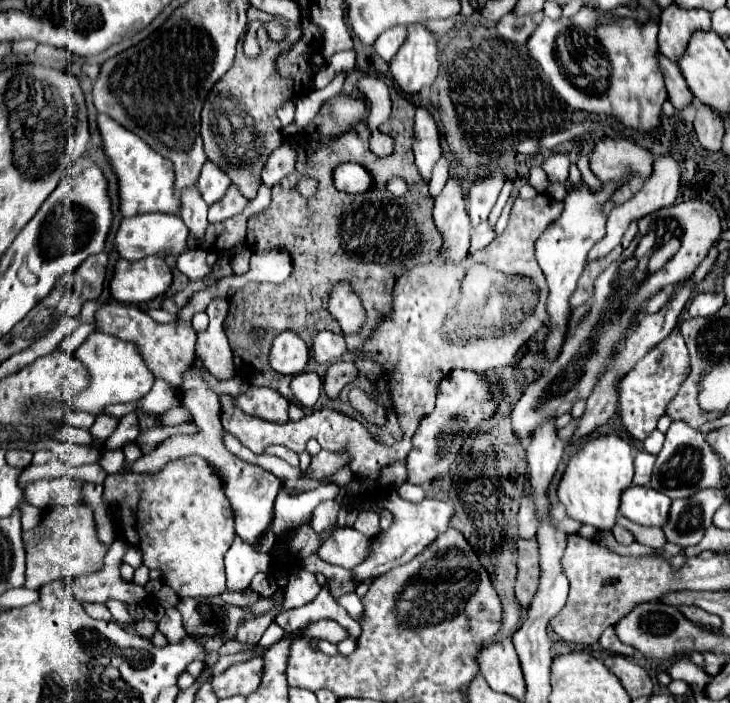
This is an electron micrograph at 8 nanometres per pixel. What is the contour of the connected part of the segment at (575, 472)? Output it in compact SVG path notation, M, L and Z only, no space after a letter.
M590 436L570 458L558 486L558 498L570 518L594 526L596 530L612 530L618 518L620 496L628 486L632 486L632 478L634 456L630 444L618 436Z

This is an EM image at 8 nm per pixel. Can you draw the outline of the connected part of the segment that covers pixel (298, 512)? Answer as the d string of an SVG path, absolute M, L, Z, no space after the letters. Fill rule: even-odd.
M334 484L304 492L300 496L288 496L286 489L281 489L274 505L274 532L276 532L276 536L280 536L280 528L284 528L284 524L288 524L288 520L306 520L320 502L330 500L330 498L334 500L338 494L340 494L340 488Z

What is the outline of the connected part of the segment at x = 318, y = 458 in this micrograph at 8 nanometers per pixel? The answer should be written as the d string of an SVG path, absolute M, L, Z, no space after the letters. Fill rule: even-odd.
M321 450L312 456L312 462L308 470L302 470L302 476L306 478L326 478L328 474L334 474L340 466L349 466L350 456L344 453L332 453Z

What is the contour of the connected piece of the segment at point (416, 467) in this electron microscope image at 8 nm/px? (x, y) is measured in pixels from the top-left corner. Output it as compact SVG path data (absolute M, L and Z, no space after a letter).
M456 370L452 376L440 382L436 396L436 408L424 416L418 430L412 436L412 450L406 456L406 482L424 486L428 482L450 476L450 468L456 462L464 440L480 428L482 420L498 414L500 404L506 400L506 388L500 384L490 384L488 376L472 370Z

